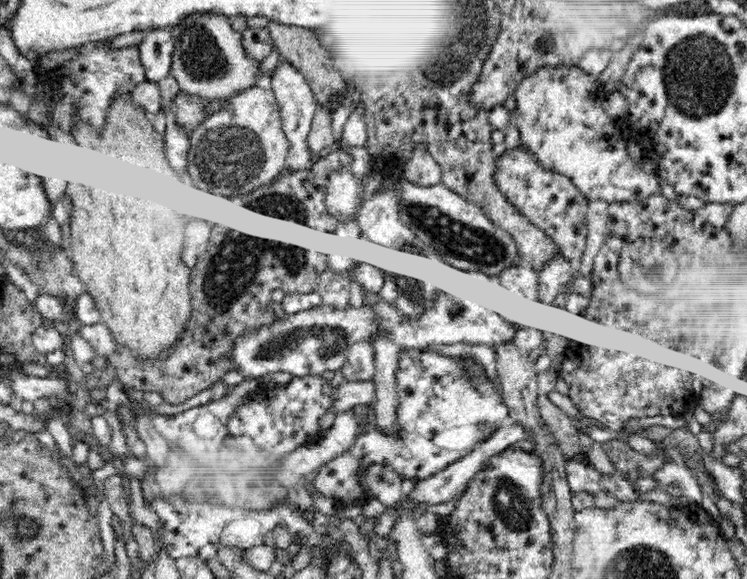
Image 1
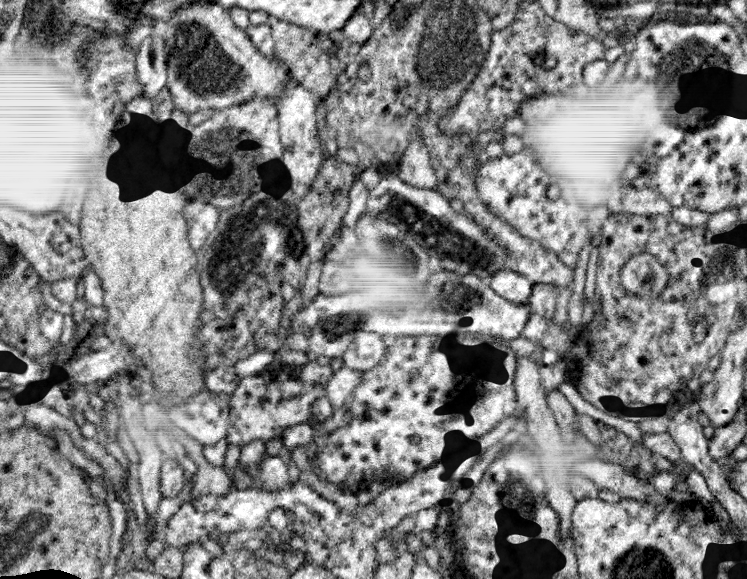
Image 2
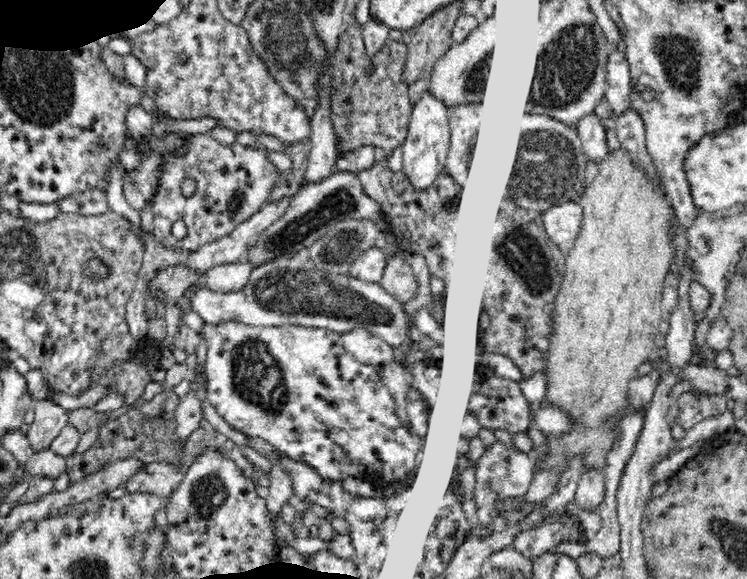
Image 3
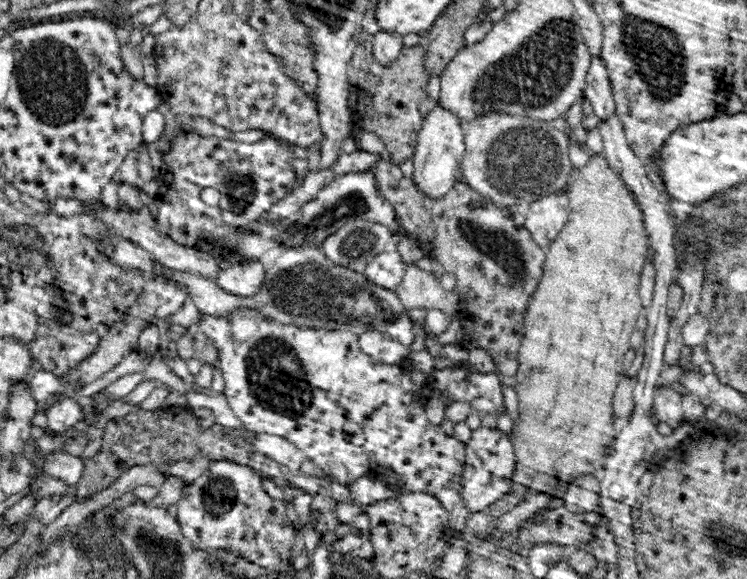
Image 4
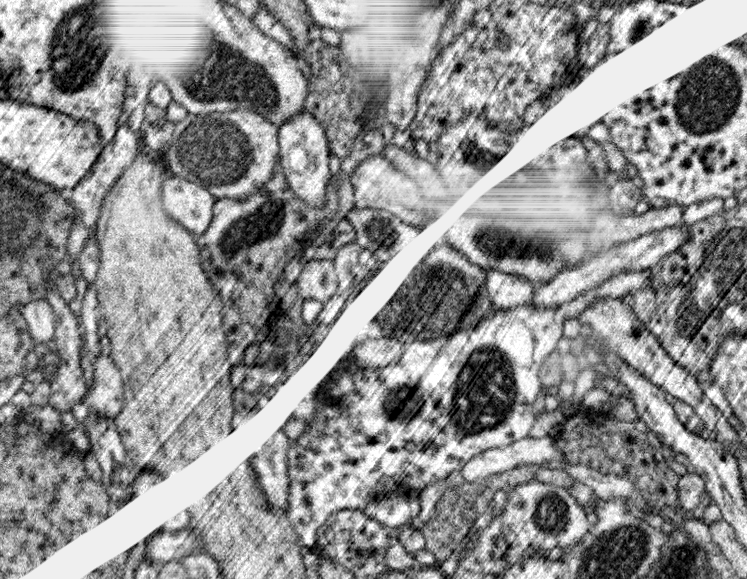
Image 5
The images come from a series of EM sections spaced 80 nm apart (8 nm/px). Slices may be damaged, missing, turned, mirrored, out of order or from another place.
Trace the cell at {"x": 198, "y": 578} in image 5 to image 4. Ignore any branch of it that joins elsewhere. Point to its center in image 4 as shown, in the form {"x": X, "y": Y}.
{"x": 538, "y": 559}

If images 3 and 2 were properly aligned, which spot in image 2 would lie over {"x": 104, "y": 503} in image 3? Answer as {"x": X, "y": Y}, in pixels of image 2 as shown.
{"x": 628, "y": 506}

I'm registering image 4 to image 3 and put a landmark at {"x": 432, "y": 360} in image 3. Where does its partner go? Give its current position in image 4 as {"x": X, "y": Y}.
{"x": 446, "y": 363}

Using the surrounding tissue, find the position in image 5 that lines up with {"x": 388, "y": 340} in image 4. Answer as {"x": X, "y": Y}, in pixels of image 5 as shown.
{"x": 367, "y": 350}

